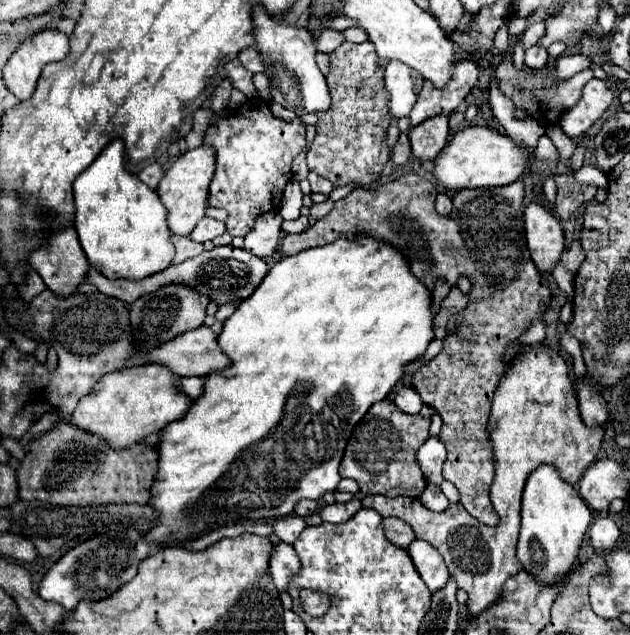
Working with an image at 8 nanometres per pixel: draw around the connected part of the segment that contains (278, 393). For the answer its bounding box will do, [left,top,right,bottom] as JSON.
[40,231,434,611]

